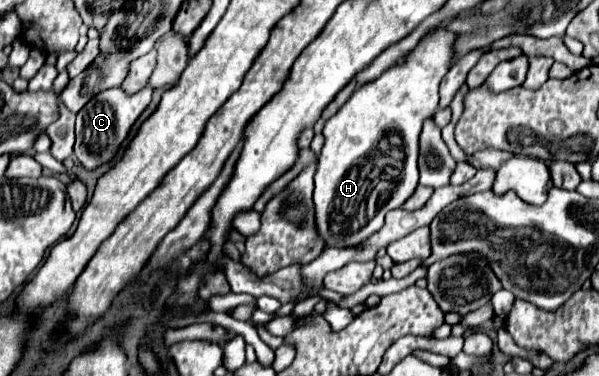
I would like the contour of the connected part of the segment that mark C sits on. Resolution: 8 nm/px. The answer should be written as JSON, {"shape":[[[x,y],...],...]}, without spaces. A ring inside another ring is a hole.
{"shape":[[[115,87],[111,91],[103,91],[103,95],[95,95],[95,99],[91,99],[87,103],[87,107],[83,107],[83,111],[77,113],[77,125],[75,125],[75,155],[79,159],[79,163],[87,169],[93,171],[103,163],[109,163],[121,143],[125,141],[125,137],[129,135],[133,123],[137,121],[137,117],[149,107],[151,103],[151,89],[145,87],[143,91],[135,93],[135,95],[123,95],[123,89]]]}

